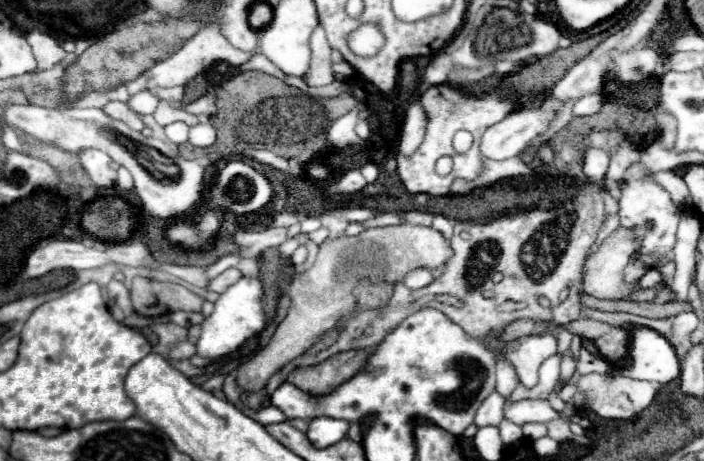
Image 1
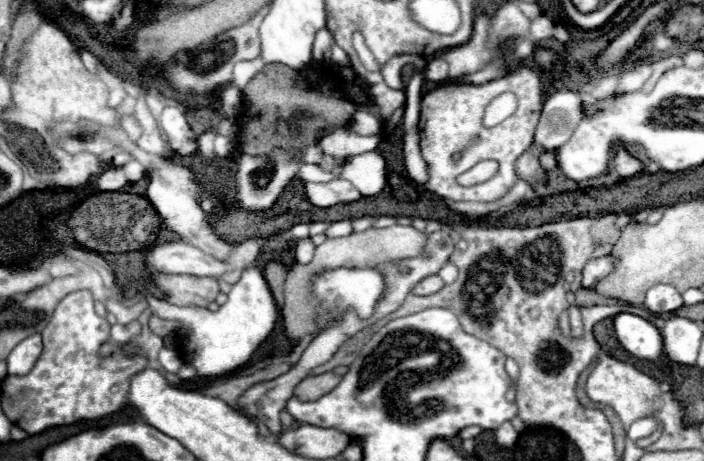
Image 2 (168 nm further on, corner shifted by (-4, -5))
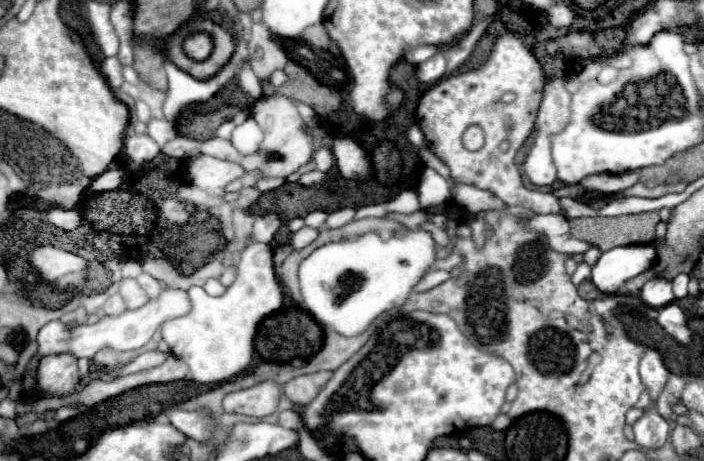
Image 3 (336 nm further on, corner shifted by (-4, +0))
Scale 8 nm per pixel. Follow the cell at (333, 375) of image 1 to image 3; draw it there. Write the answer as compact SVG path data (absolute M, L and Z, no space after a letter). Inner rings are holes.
M318 371L318 373L310 373L310 375L300 375L300 377L284 383L282 391L294 405L308 405L320 393L320 389L328 383L330 377L332 377L332 371Z

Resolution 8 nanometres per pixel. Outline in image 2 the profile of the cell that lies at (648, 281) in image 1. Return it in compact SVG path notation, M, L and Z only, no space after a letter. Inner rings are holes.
M656 284L646 292L646 302L644 306L654 312L654 314L666 314L666 312L674 312L682 306L682 296L676 288L672 288L670 284Z

